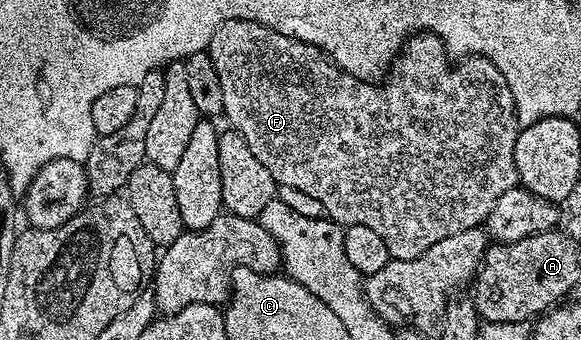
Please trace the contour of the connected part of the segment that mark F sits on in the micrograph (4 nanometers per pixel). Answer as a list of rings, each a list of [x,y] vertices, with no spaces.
[[[245,19],[223,21],[221,27],[213,31],[213,39],[207,44],[205,52],[213,59],[213,67],[217,67],[217,76],[221,79],[221,95],[225,95],[222,116],[227,117],[226,124],[237,130],[245,143],[249,143],[253,155],[257,155],[257,159],[265,163],[269,175],[273,175],[276,186],[297,187],[299,191],[305,191],[305,195],[312,196],[317,199],[317,203],[321,203],[321,207],[325,207],[327,217],[338,225],[360,225],[377,231],[377,235],[385,239],[388,254],[396,261],[417,259],[417,255],[429,251],[433,243],[441,243],[441,239],[449,239],[449,235],[480,228],[489,211],[493,211],[493,203],[497,203],[505,191],[519,185],[517,163],[513,163],[513,147],[521,128],[519,115],[515,111],[513,91],[509,91],[509,83],[505,83],[505,75],[501,75],[501,71],[497,71],[497,67],[487,57],[468,55],[456,60],[456,65],[451,65],[452,58],[446,47],[434,36],[423,35],[412,40],[396,56],[394,65],[381,83],[362,81],[340,69],[315,45],[281,35],[281,31],[273,31],[261,23]]]

